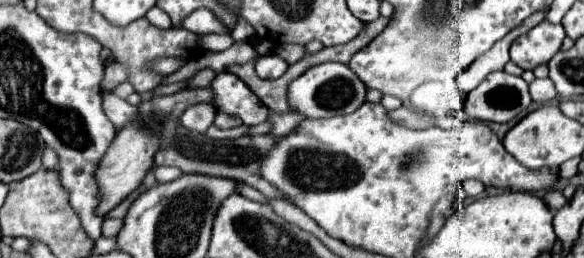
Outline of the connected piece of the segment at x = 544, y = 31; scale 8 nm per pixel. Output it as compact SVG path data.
M543 20L511 44L511 62L521 66L523 70L533 70L539 64L547 64L553 54L559 52L563 38L565 30L561 24L551 24L549 20Z

